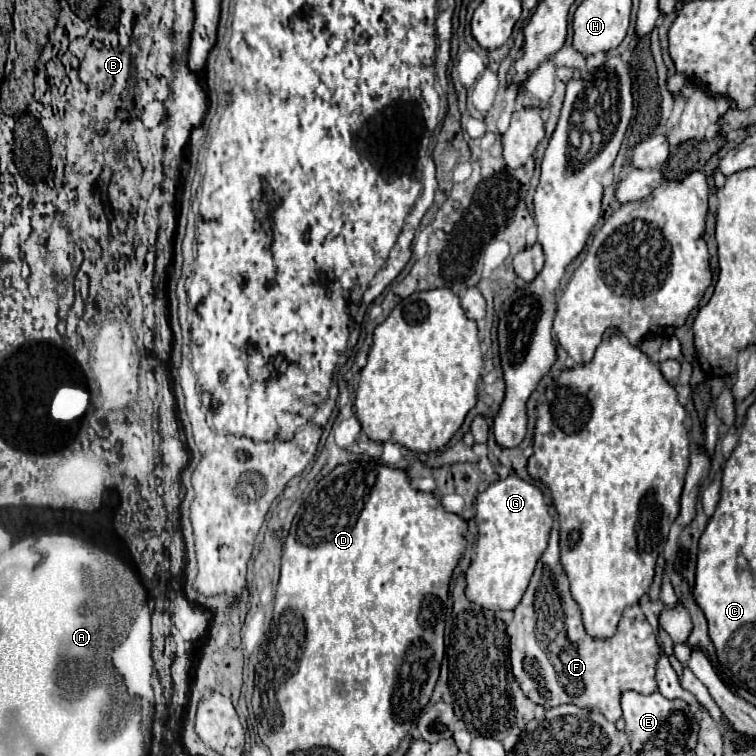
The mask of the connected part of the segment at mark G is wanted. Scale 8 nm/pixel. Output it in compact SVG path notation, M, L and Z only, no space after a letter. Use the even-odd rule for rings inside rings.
M509 475L505 479L499 479L495 483L491 483L487 489L483 489L477 495L477 541L475 541L475 559L471 561L469 569L467 569L467 587L465 587L465 595L469 601L497 611L497 609L515 609L529 585L529 579L533 575L533 569L541 557L541 553L547 549L547 541L549 541L549 531L553 527L553 517L547 513L547 503L543 499L543 493L523 481L517 475Z

